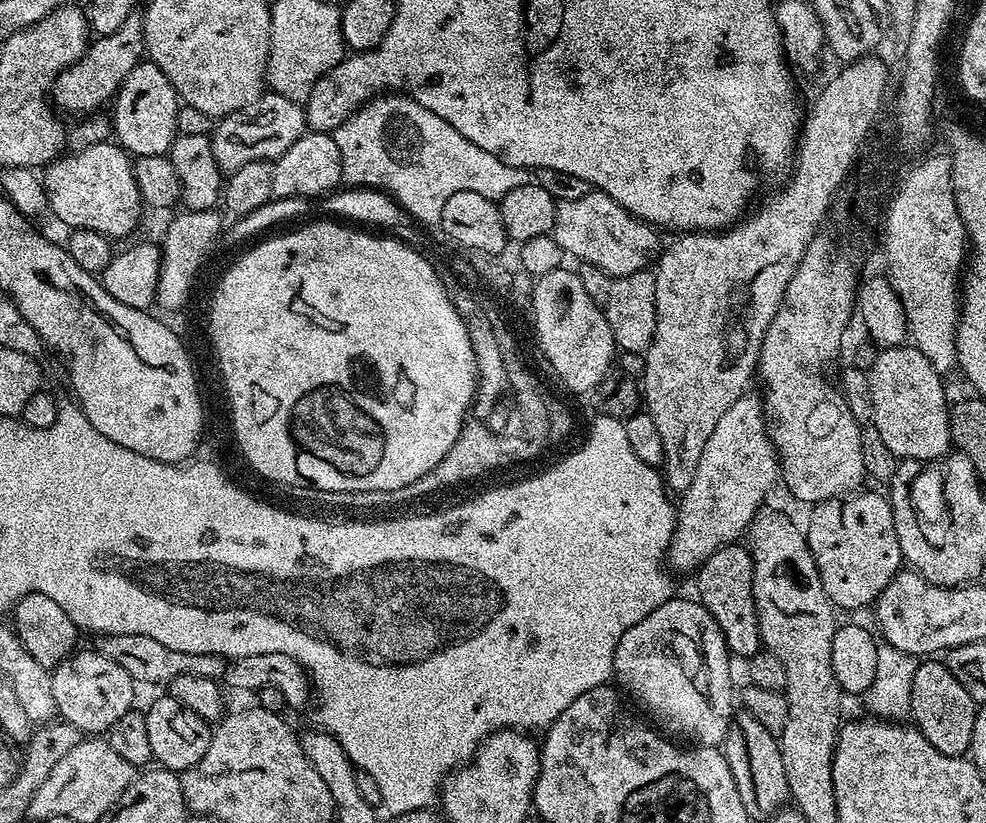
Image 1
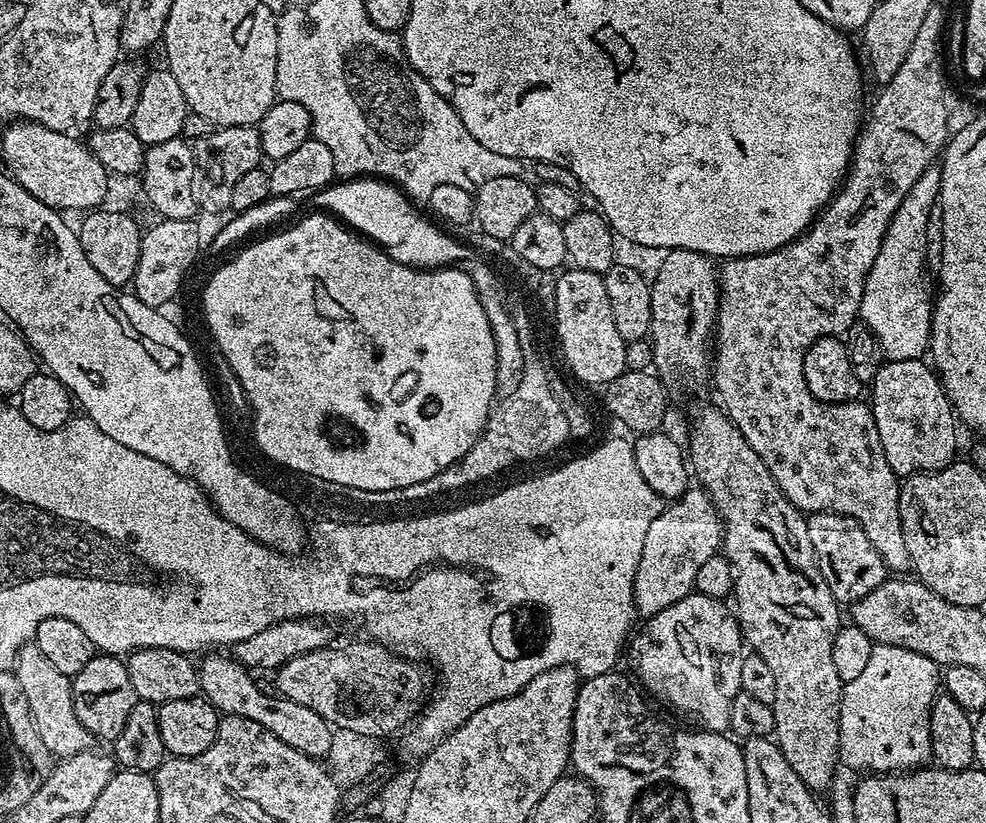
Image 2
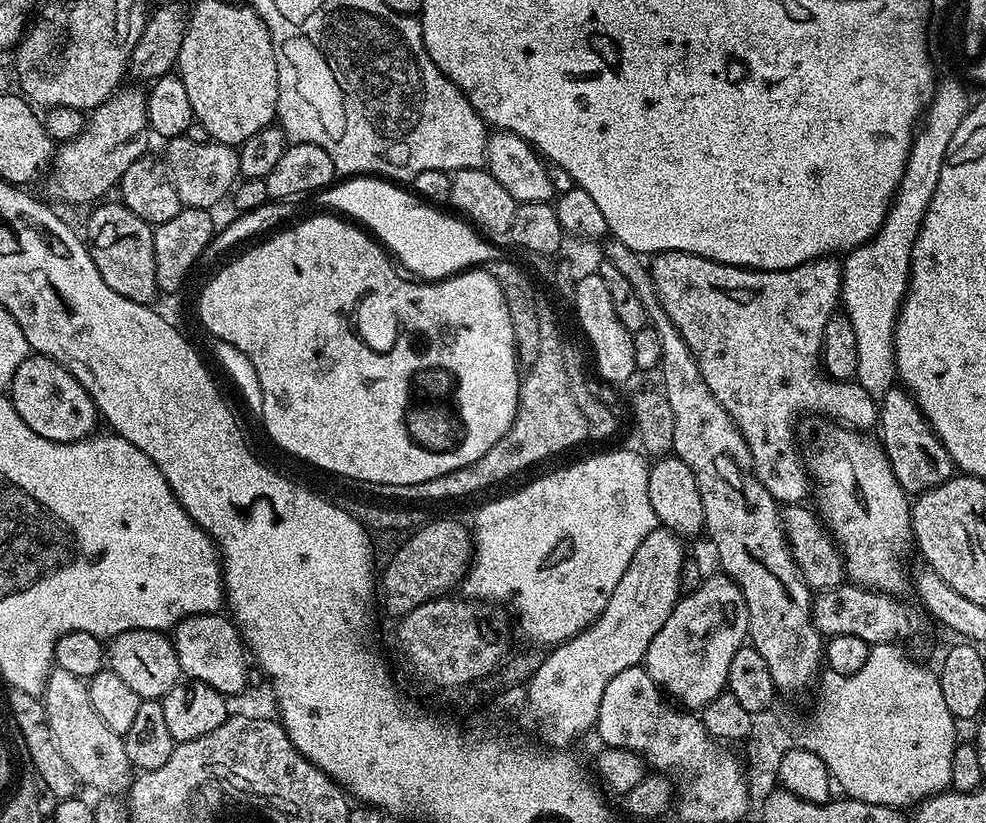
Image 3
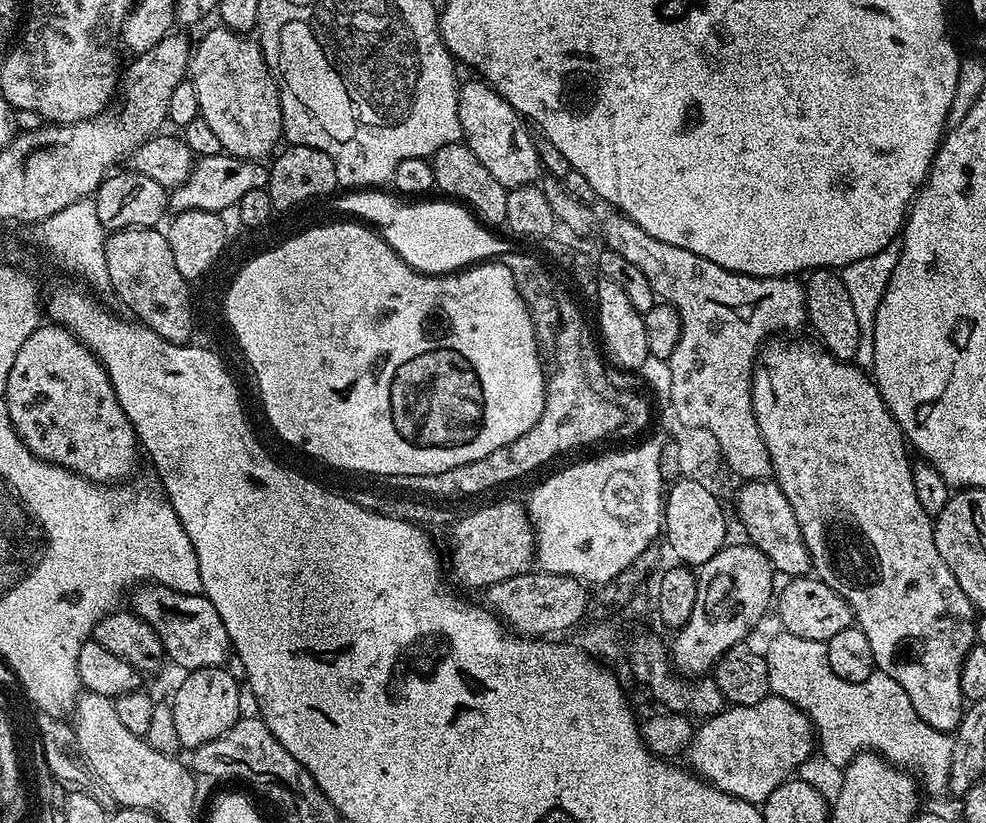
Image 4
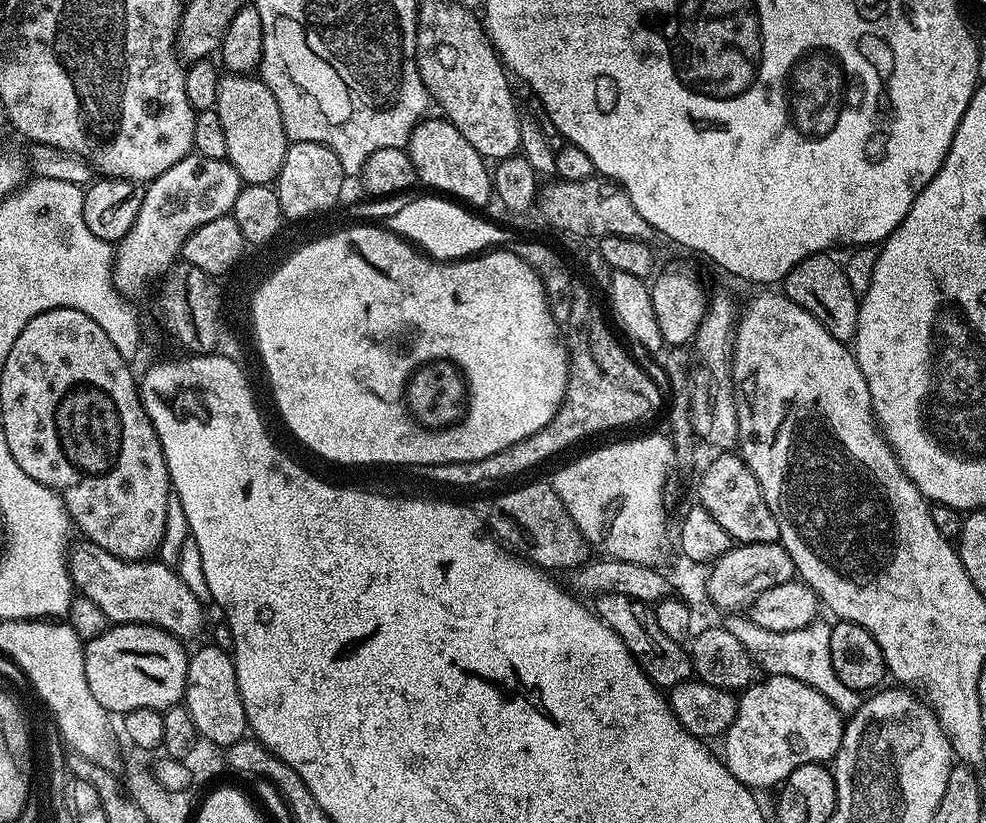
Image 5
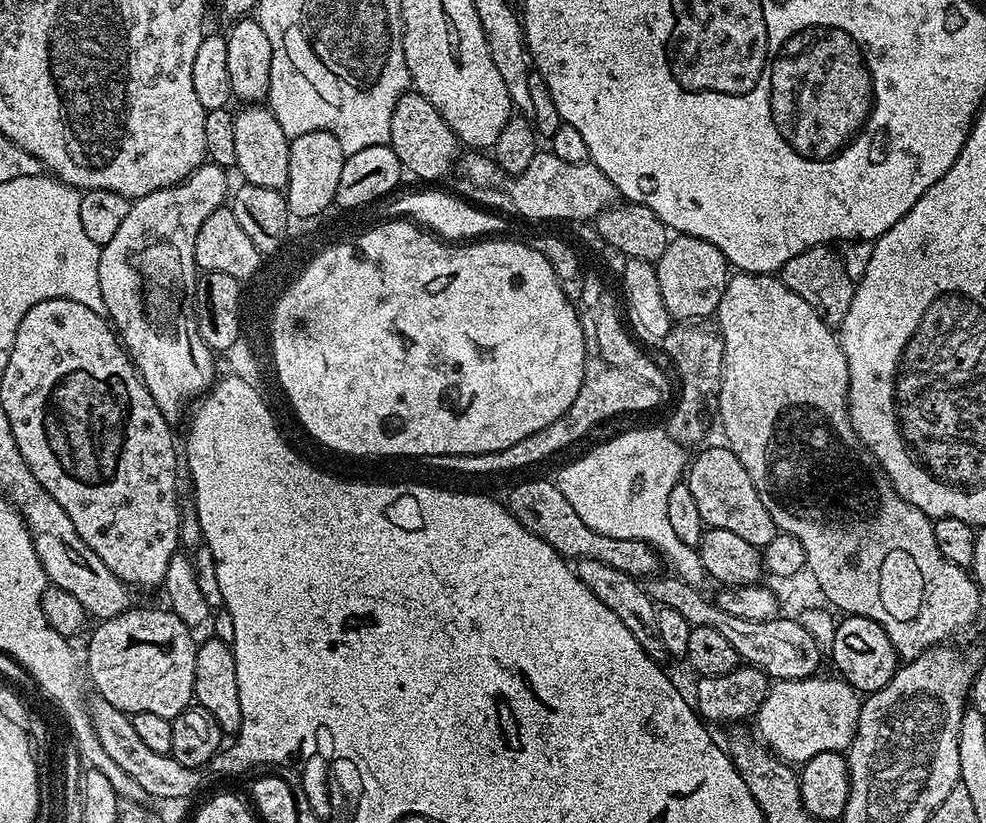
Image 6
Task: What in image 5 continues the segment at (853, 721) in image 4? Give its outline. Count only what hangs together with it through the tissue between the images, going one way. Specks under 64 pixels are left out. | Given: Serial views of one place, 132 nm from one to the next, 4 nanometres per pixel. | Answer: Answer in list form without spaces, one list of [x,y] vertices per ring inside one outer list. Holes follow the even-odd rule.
[[[732,614],[723,621],[722,627],[730,630],[730,634],[734,634],[734,638],[738,638],[742,646],[746,646],[750,658],[756,663],[761,673],[768,676],[785,675],[786,678],[794,678],[808,687],[813,687],[824,695],[841,714],[851,714],[860,707],[861,693],[850,690],[850,686],[846,686],[846,682],[838,678],[834,670],[834,662],[830,662],[831,623],[815,622],[802,629],[778,633],[756,625],[747,615]]]

